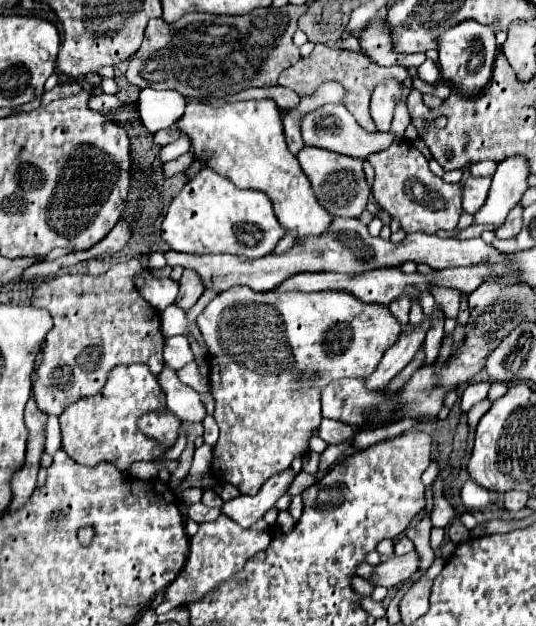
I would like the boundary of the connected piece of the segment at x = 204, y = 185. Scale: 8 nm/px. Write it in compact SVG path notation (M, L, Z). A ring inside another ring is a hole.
M203 167L195 177L191 177L179 195L171 201L169 211L163 219L161 225L161 237L163 241L169 243L173 251L181 253L233 253L233 255L243 255L247 259L259 259L271 253L275 243L285 235L285 229L279 225L275 213L273 213L273 203L263 191L255 189L237 189L231 179L215 173L209 167Z

